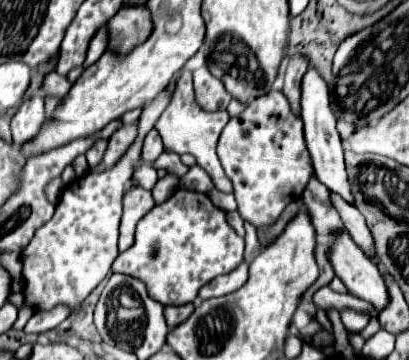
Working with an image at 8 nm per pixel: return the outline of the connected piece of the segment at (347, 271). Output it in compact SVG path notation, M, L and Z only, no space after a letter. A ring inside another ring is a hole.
M337 230L331 234L333 242L331 242L331 248L327 252L327 258L335 270L335 276L339 276L343 280L343 284L347 286L349 294L369 302L377 312L381 312L383 308L387 308L389 304L389 288L387 288L387 282L385 282L385 276L383 272L375 266L375 262L353 242L353 238L349 236L349 232L345 230Z

